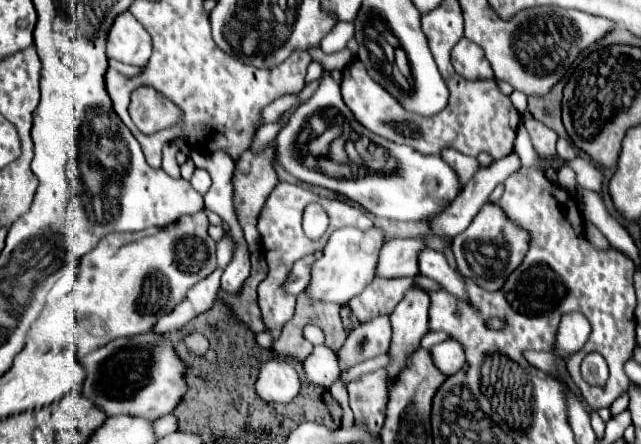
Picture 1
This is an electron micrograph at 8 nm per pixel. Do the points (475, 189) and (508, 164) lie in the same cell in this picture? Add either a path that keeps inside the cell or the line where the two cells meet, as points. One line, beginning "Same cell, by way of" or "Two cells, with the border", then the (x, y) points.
Same cell, by way of (490, 178)

